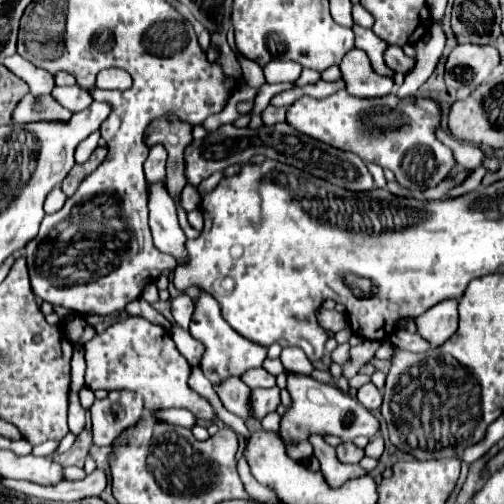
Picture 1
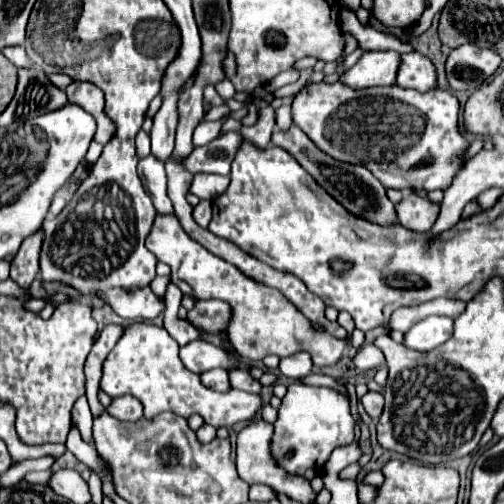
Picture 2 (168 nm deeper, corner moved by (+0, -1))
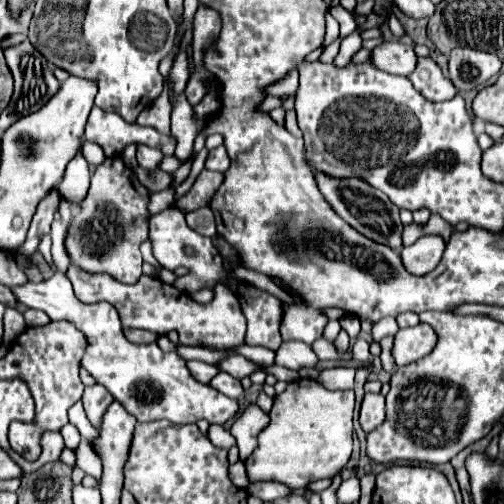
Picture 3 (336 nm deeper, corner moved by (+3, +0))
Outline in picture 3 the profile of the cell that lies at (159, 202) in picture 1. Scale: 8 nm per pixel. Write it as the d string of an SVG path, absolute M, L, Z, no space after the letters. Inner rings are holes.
M141 143L137 145L137 161L139 161L141 167L145 167L145 169L157 169L161 159L163 159L161 151L151 149L147 145L141 145Z

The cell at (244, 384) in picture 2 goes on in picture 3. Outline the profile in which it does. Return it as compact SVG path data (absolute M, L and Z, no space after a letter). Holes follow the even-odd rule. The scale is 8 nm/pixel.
M219 371L219 373L213 377L213 381L211 381L209 385L211 385L213 389L217 389L219 393L231 397L231 399L237 399L237 397L243 395L241 383L239 383L235 377L231 377L229 373L225 373L225 371Z

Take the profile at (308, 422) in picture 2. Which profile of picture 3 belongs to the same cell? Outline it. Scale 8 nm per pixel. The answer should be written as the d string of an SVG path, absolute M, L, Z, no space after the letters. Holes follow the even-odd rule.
M297 379L275 397L269 425L259 433L257 449L245 459L249 483L277 481L289 489L305 489L311 481L335 477L351 457L353 391L329 391L315 379Z

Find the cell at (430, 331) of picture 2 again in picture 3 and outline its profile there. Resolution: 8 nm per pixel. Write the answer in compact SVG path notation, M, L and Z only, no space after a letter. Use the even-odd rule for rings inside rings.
M419 323L417 327L409 327L409 329L399 329L395 333L395 343L391 349L395 365L401 367L419 361L421 357L427 357L435 349L435 343L437 343L437 335L425 323Z

